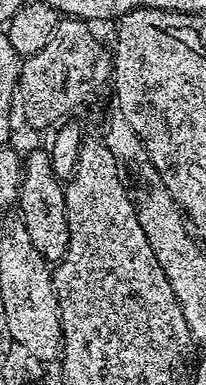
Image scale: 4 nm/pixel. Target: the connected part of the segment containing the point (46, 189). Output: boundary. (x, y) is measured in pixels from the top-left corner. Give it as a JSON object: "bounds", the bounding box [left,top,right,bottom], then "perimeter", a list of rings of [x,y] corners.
{"bounds":[19,150,71,264],"perimeter":[[[33,150],[23,158],[23,177],[21,179],[21,192],[19,207],[21,218],[31,244],[39,250],[50,264],[60,262],[67,252],[71,240],[71,232],[67,224],[67,204],[65,203],[65,187],[62,179],[55,176],[53,164],[49,159],[49,150]]]}

